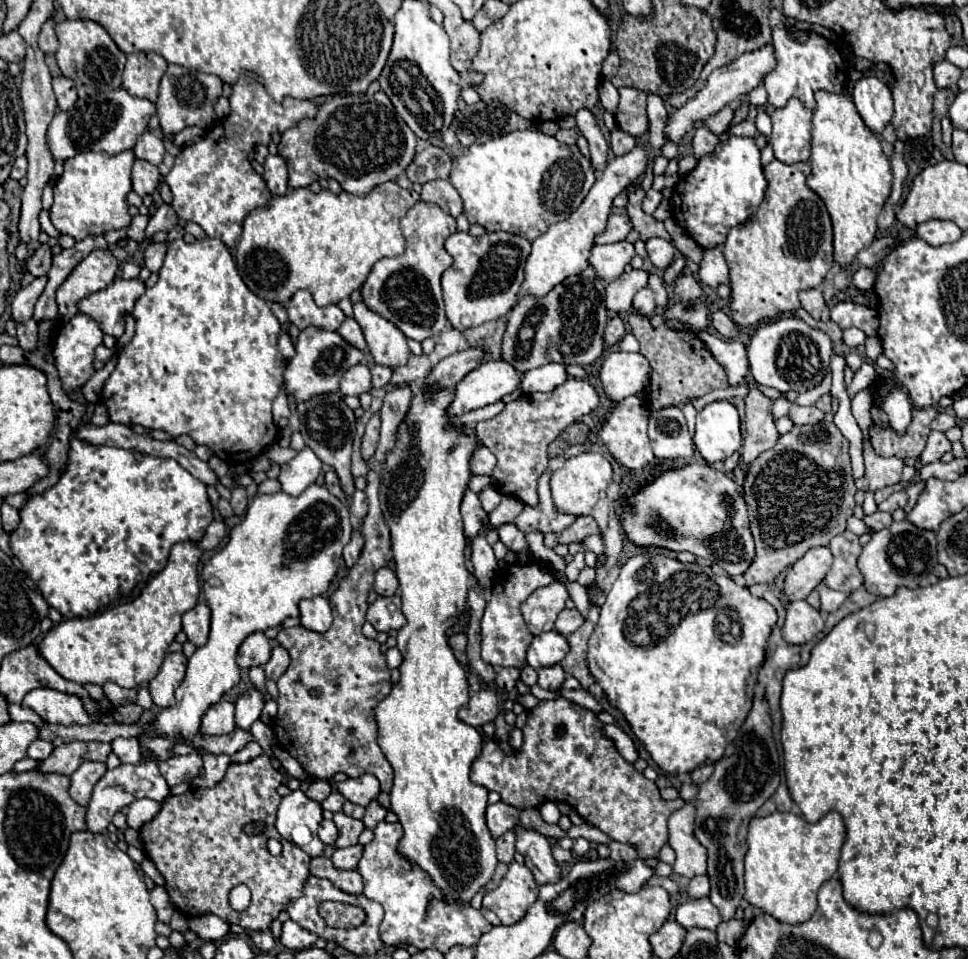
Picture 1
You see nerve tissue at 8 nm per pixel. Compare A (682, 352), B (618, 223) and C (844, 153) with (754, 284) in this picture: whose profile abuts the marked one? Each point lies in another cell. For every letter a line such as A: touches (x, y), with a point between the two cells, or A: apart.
A: apart
B: apart
C: touches (826, 208)

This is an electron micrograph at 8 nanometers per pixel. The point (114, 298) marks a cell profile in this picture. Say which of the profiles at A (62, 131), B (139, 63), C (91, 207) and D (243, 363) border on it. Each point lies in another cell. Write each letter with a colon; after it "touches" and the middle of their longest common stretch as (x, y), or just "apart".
A: apart
B: apart
C: apart
D: touches (137, 299)

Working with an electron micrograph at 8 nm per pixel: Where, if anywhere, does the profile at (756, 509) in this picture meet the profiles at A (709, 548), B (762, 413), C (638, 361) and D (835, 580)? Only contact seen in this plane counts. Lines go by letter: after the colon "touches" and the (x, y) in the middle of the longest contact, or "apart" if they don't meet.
A: touches (749, 527)
B: touches (760, 453)
C: apart
D: touches (835, 535)

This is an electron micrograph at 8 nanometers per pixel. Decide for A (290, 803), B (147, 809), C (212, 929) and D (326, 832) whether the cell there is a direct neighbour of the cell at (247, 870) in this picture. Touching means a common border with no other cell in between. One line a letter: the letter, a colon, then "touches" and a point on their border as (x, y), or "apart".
A: touches (284, 837)
B: touches (152, 817)
C: touches (214, 914)
D: apart

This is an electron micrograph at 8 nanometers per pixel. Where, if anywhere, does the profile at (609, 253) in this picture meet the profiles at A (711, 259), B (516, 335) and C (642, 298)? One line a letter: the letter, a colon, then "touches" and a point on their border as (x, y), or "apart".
A: apart
B: touches (600, 279)
C: apart

